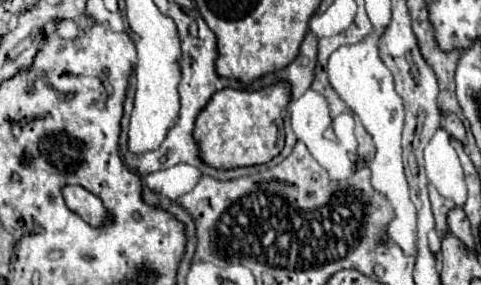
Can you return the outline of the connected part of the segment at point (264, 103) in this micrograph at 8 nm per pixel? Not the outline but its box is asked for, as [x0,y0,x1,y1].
[193,83,289,169]

